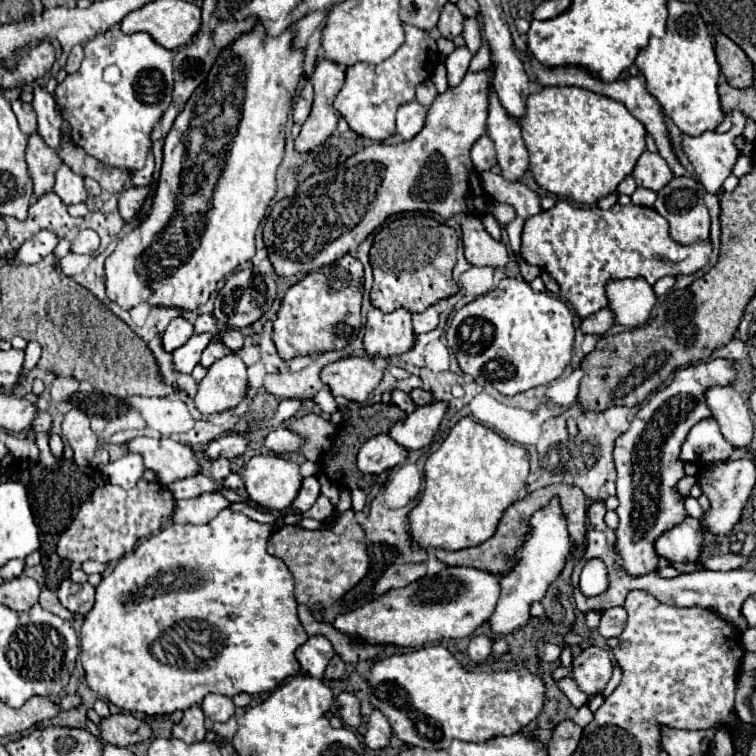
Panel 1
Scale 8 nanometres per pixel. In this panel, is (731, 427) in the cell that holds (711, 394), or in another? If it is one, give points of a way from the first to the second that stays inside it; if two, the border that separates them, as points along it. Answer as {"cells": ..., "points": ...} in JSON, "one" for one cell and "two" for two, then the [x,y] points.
{"cells":"one","points":[[728,423]]}

